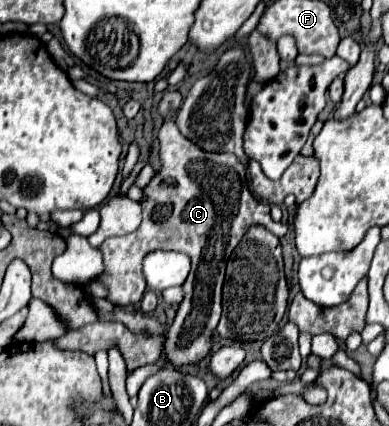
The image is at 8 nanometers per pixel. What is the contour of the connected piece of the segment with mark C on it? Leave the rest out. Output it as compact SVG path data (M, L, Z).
M167 119L159 129L161 171L151 179L145 193L143 223L137 231L121 237L109 237L101 245L105 275L99 277L109 289L109 301L117 307L135 305L145 291L143 257L151 251L181 251L191 257L191 273L183 285L185 299L177 309L171 331L165 335L163 355L173 369L197 365L211 351L211 337L221 317L221 287L225 265L249 225L263 225L277 237L283 237L288 224L275 222L269 215L269 203L253 197L247 183L247 169L233 153L207 153L181 135L177 123Z

